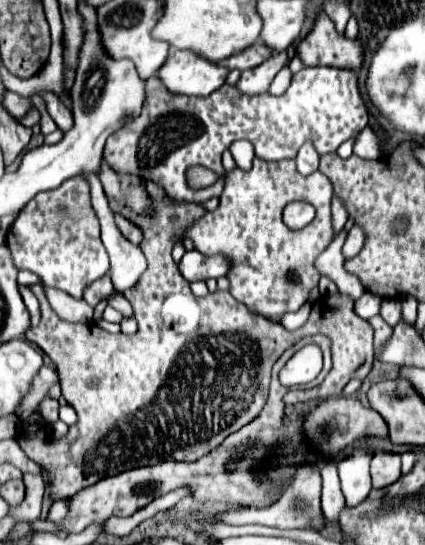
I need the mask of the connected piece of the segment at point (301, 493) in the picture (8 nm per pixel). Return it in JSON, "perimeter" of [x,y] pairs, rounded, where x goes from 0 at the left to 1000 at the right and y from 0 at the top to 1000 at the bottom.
{"perimeter":[[[739,853],[706,857],[696,864],[687,894],[635,930],[621,934],[565,934],[565,938],[541,938],[532,945],[518,945],[518,956],[536,963],[579,963],[579,960],[607,960],[607,963],[631,963],[631,967],[654,967],[654,971],[692,971],[692,967],[734,967],[753,971],[762,963],[762,949],[753,938],[753,894],[758,879],[753,868]]]}

